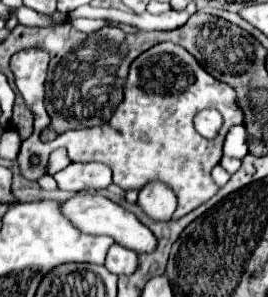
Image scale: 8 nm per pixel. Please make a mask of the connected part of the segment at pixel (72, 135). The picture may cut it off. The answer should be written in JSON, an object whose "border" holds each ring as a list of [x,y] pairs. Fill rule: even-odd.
{"border":[[[159,43],[131,63],[129,77],[125,81],[125,99],[109,123],[103,127],[65,131],[59,133],[57,139],[45,143],[39,139],[39,135],[49,121],[37,119],[33,123],[33,135],[21,143],[17,161],[25,179],[39,181],[47,171],[51,151],[65,147],[71,163],[105,163],[113,171],[113,183],[125,191],[139,191],[143,185],[147,185],[147,181],[163,181],[171,185],[177,197],[177,209],[171,219],[179,219],[217,193],[219,187],[213,183],[209,171],[221,161],[225,133],[229,127],[241,123],[243,111],[239,109],[235,91],[229,85],[205,73],[195,57],[183,47],[175,43]],[[201,109],[217,109],[223,115],[223,133],[219,133],[215,139],[201,137],[193,127],[193,117]],[[31,153],[41,157],[37,167],[31,167],[29,163]]]}

